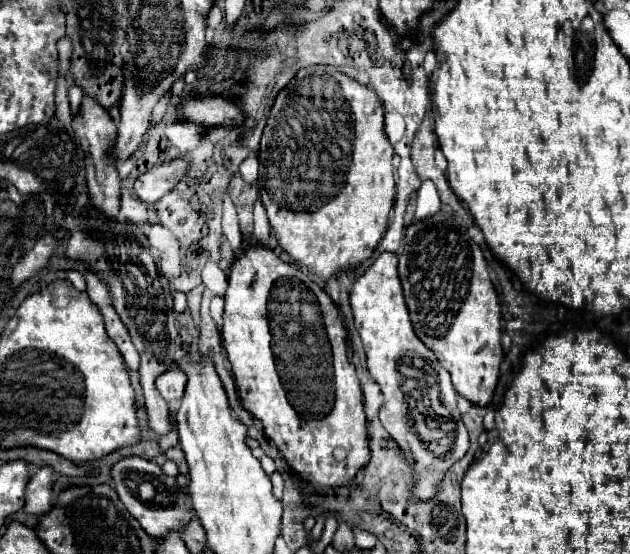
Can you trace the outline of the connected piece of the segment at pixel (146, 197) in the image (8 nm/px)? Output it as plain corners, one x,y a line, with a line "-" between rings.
185,161
161,163
149,169
147,173
143,173
141,177
137,177
135,193
143,203
153,205
165,193
169,193
181,181
183,175
185,175

